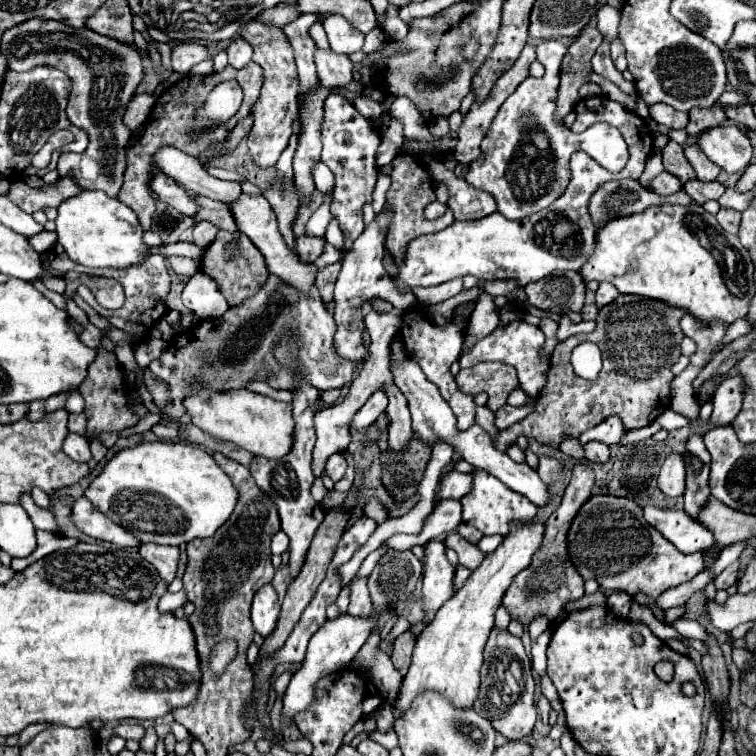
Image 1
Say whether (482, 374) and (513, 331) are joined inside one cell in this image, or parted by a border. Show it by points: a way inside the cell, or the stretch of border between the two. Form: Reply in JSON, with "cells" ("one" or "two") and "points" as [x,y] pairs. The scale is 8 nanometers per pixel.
{"cells":"two","points":[[461,369],[473,368],[474,366],[477,366],[478,364],[484,362],[498,361],[501,363],[511,364],[517,370],[517,389]]}

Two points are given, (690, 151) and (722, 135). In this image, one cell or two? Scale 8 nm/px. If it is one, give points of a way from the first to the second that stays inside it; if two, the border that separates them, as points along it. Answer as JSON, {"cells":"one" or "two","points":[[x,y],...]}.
{"cells":"two","points":[[695,145],[714,164],[717,164],[721,168],[722,172]]}

